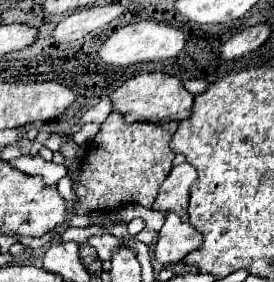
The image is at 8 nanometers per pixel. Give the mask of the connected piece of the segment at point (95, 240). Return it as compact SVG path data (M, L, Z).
M111 234L91 236L87 242L97 250L97 254L99 254L99 258L101 258L101 260L109 260L109 258L111 258L111 250L113 250L115 246L119 246L119 244L121 244L121 240L117 240L117 238L115 238L115 236L111 236Z

